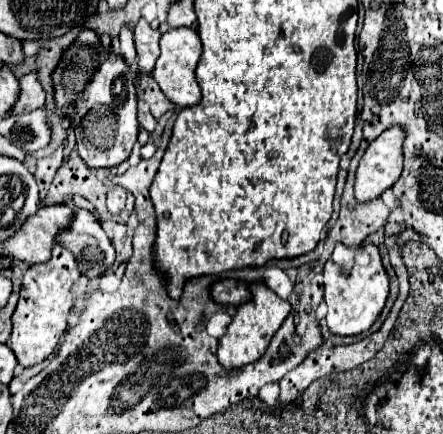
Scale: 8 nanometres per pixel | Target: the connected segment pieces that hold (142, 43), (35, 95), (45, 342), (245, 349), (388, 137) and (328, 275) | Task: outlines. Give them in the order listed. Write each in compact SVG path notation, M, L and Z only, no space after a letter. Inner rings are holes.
M140 20L138 26L134 28L134 42L136 42L136 52L138 52L138 76L142 72L150 74L154 68L154 62L158 60L160 48L158 48L158 40L160 40L160 32L152 30L150 24L146 20Z
M30 72L26 76L20 78L20 98L14 104L14 114L22 114L22 112L32 112L44 106L44 98L46 92L36 76L36 72Z
M54 246L52 258L44 264L32 264L22 280L20 300L12 314L12 334L10 334L10 350L16 354L16 360L22 368L36 366L44 362L60 342L66 326L68 314L74 306L72 284L78 280L80 270L78 264L64 246Z
M250 284L250 290L252 290L254 298L246 304L238 306L236 316L232 318L224 338L220 340L218 360L226 370L236 370L236 368L242 368L246 364L252 364L252 362L260 360L260 356L264 356L264 352L268 350L268 344L270 344L272 336L276 334L276 330L282 326L282 322L290 314L290 304L286 300L278 298L264 284Z
M388 128L370 142L356 170L356 200L368 202L380 196L402 174L404 128Z
M338 244L324 266L324 302L328 304L326 326L332 334L354 336L370 330L378 320L388 298L388 274L382 266L380 250L374 244L368 244L360 250L352 250L344 244ZM360 258L368 258L362 262Z

